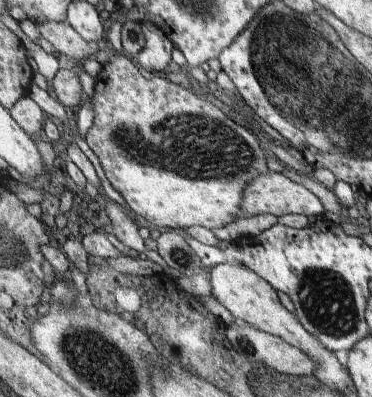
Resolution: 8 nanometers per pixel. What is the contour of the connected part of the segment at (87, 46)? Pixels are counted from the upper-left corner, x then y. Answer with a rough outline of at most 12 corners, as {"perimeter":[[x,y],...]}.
{"perimeter":[[67,22],[37,24],[60,54],[79,63],[102,46],[85,40]]}

